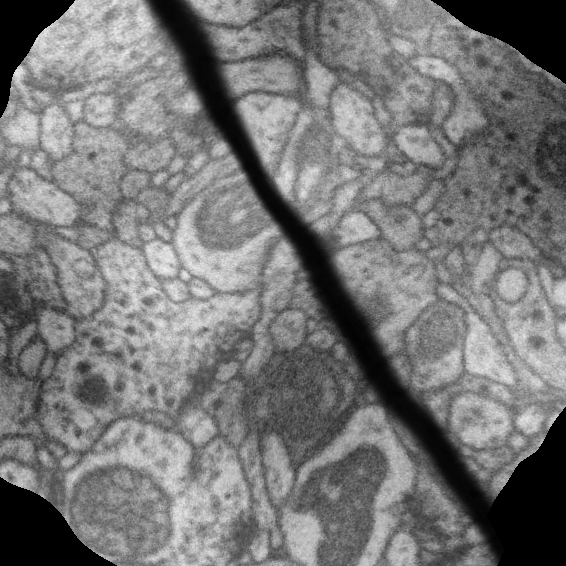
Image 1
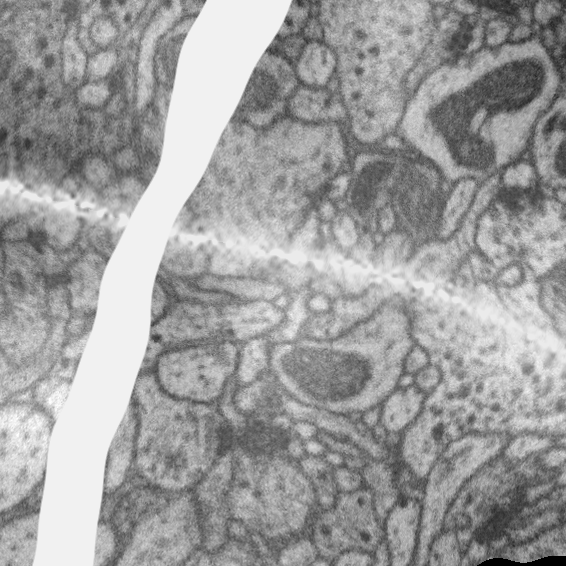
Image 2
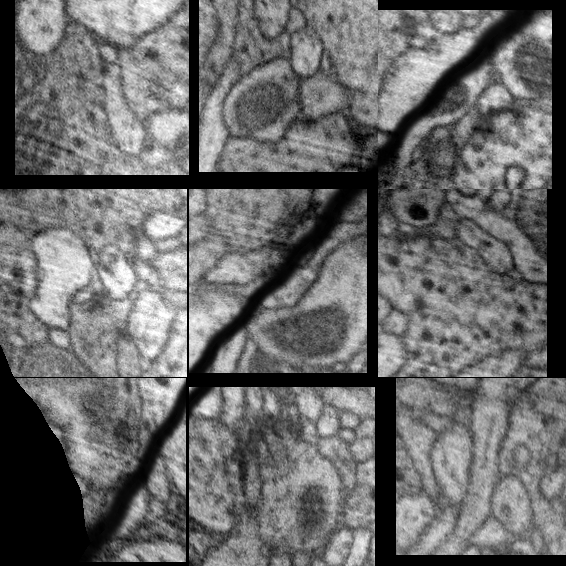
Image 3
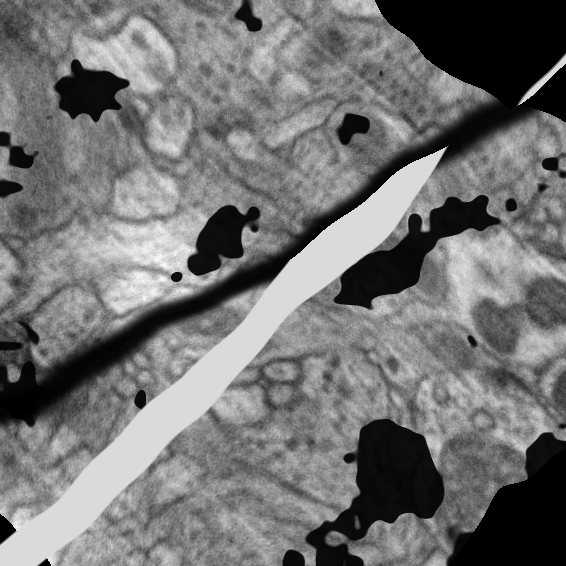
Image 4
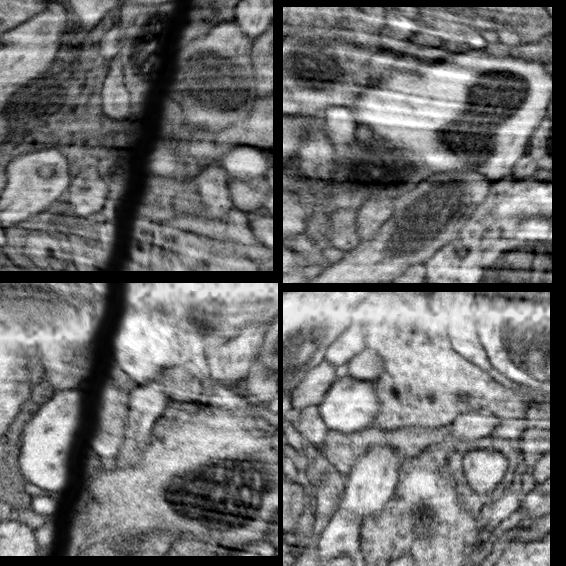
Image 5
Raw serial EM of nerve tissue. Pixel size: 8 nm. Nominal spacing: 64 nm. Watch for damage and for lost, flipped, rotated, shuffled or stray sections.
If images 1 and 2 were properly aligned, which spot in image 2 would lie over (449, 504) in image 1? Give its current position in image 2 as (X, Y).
(437, 34)

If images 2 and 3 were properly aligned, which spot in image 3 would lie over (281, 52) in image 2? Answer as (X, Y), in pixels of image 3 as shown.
(274, 59)

